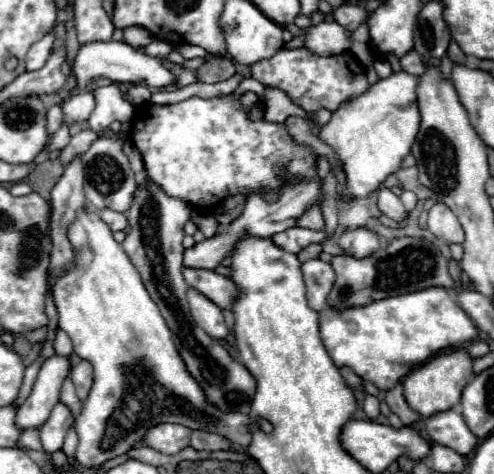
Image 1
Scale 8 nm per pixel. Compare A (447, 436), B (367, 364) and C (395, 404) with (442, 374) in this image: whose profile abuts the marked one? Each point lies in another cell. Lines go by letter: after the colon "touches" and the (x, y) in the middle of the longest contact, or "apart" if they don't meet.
A: touches (439, 412)
B: touches (428, 360)
C: touches (407, 402)

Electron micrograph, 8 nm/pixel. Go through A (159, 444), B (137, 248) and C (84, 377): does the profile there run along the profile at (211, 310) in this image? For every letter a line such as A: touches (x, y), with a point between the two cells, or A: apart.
A: apart
B: touches (197, 323)
C: apart

